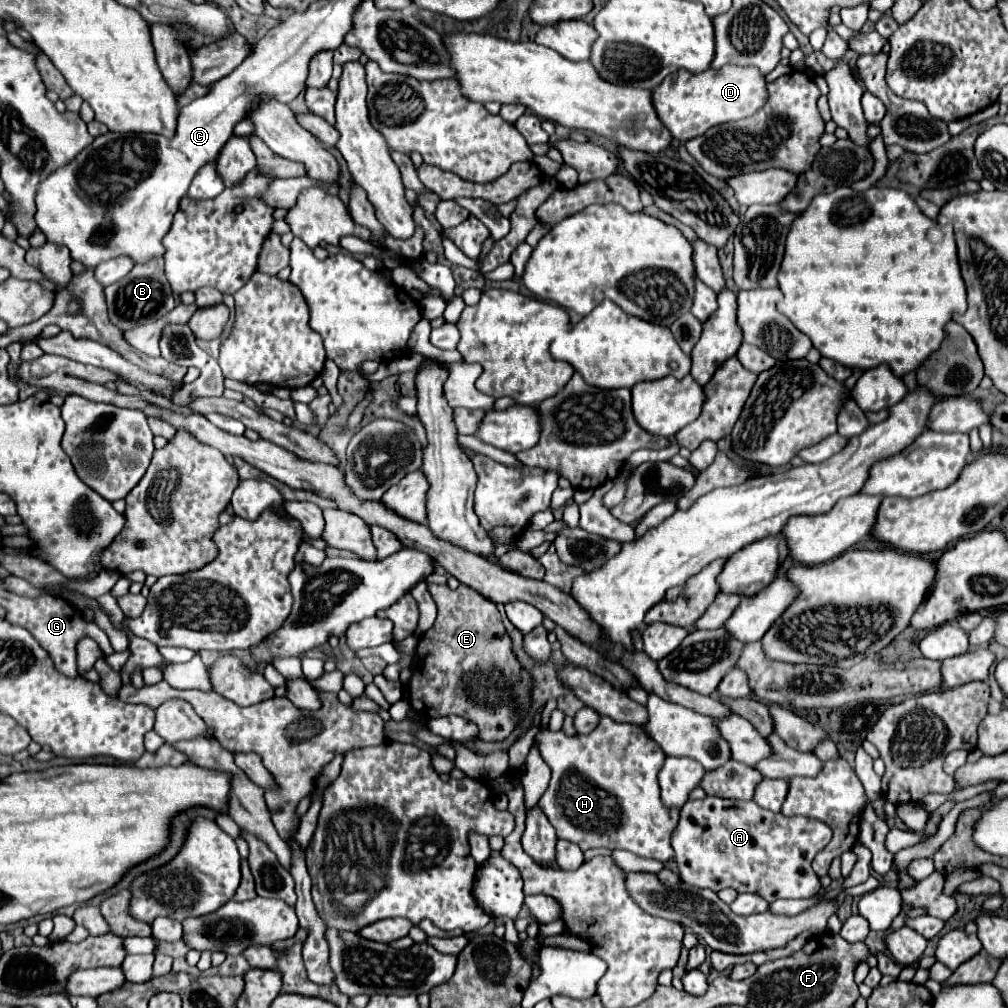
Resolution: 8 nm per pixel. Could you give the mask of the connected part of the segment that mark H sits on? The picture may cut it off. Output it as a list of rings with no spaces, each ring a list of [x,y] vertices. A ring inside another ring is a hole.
[[[602,717],[598,727],[590,735],[566,735],[564,731],[538,731],[536,747],[540,749],[542,759],[552,771],[552,781],[546,793],[540,797],[538,807],[548,817],[552,827],[556,829],[558,839],[566,839],[576,843],[582,851],[592,847],[608,847],[608,849],[626,849],[640,857],[650,857],[662,863],[674,859],[674,849],[670,845],[670,835],[678,823],[680,809],[664,807],[660,799],[658,771],[666,759],[664,751],[646,737],[638,725],[616,723],[610,717]]]

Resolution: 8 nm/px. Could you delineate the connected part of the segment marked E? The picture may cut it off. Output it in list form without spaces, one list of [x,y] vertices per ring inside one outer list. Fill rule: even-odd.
[[[428,583],[428,591],[438,605],[438,619],[432,629],[418,637],[410,663],[412,677],[408,683],[408,701],[412,709],[426,719],[460,715],[478,727],[482,741],[504,741],[526,715],[524,709],[530,707],[530,677],[512,655],[510,637],[506,635],[496,603],[466,585],[452,591],[448,585]]]

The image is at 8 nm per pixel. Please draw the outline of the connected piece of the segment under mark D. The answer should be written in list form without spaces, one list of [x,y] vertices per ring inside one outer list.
[[[738,65],[706,69],[704,73],[678,69],[652,91],[652,105],[656,109],[656,115],[678,141],[690,141],[696,135],[704,135],[714,125],[750,117],[766,103],[766,99],[768,91],[762,73],[756,67]]]

